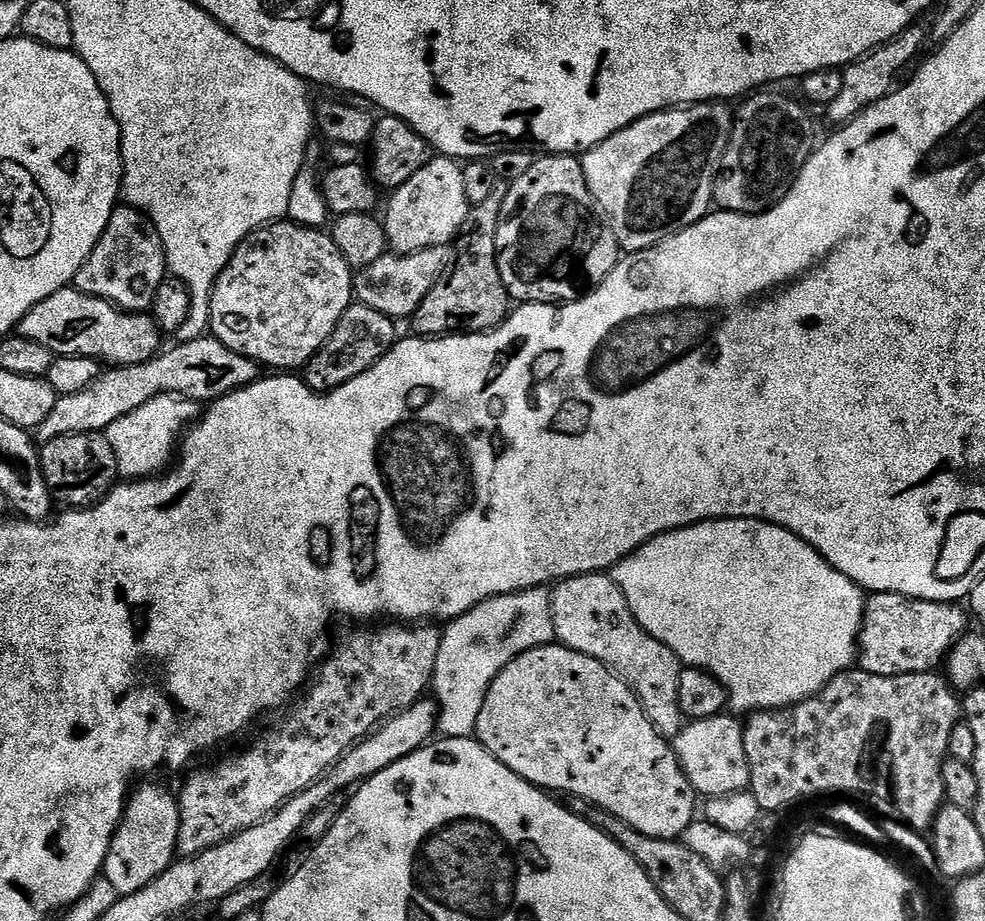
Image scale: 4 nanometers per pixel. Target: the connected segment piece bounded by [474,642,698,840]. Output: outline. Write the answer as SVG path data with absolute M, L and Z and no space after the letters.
M562 643L544 644L541 648L526 650L526 654L518 654L518 658L514 658L514 662L510 662L510 666L506 666L502 670L502 674L498 674L498 678L494 678L494 682L486 694L486 702L478 714L474 736L487 752L494 754L494 758L498 758L498 762L502 762L507 768L514 770L514 774L518 774L526 782L535 784L536 787L543 788L552 794L569 792L569 797L585 800L592 807L601 808L603 812L618 817L634 830L638 830L650 838L680 840L684 831L697 819L696 800L698 801L698 793L690 786L690 782L674 754L671 743L661 736L660 731L650 722L650 718L646 718L640 705L640 699L632 693L631 686L621 680L616 673L611 672L602 662L598 662L581 652L576 652Z

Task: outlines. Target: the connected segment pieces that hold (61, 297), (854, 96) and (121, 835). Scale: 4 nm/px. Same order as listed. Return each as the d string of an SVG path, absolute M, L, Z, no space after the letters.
M72 286L38 302L38 306L21 318L18 332L30 342L46 346L56 356L89 356L108 366L141 364L151 360L162 348L162 333L151 315L126 312L108 300L77 292Z
M919 23L911 24L909 28L902 30L902 34L898 34L892 40L887 40L886 43L881 44L862 59L855 60L853 64L843 69L842 91L838 94L838 98L834 98L834 102L826 105L828 120L832 126L848 124L860 113L865 112L869 106L877 104L893 91L894 85L897 83L896 75L919 54L924 39L926 41L929 39L929 29L920 27Z
M140 783L131 789L125 803L124 816L120 819L120 825L116 827L116 833L104 859L102 869L103 879L117 897L138 894L138 890L142 890L142 886L154 882L154 878L158 878L168 869L178 856L176 843L178 842L178 826L180 825L180 806L177 797L173 793L171 796L160 784L138 784Z

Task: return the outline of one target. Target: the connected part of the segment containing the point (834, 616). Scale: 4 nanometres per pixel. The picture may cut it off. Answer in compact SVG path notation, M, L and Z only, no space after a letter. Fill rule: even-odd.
M701 520L699 524L663 532L618 561L611 568L610 575L618 590L622 590L638 626L671 650L684 668L701 668L703 672L709 672L724 687L727 707L733 713L751 714L768 712L771 708L788 708L818 694L840 672L849 671L857 663L865 593L853 580L846 578L846 574L834 570L834 566L826 563L802 538L782 526L769 524L767 520Z

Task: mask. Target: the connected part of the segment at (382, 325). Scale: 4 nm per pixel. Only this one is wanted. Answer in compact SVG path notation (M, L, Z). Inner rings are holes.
M353 303L352 307L342 314L334 334L302 369L302 379L314 392L333 392L346 382L358 378L366 370L375 366L396 343L396 325L389 316L378 314L378 310L370 310L366 306Z

